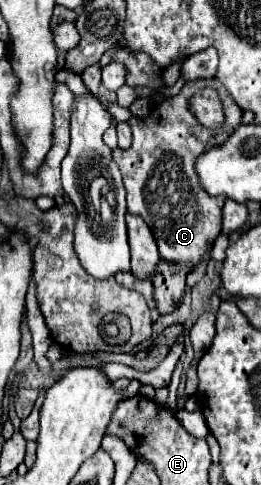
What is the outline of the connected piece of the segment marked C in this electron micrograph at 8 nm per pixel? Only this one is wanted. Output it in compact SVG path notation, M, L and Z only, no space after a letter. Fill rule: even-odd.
M200 79L186 83L178 95L156 103L148 117L140 119L132 115L128 119L134 135L132 145L126 151L114 149L112 157L122 173L128 213L136 213L146 221L164 261L172 261L174 265L188 265L188 269L194 271L200 265L204 253L212 247L214 239L220 235L222 207L226 199L210 197L202 191L194 173L194 159L216 141L222 143L226 137L230 137L232 131L236 131L240 125L240 117L242 111L224 91L220 81ZM206 87L216 89L220 103L224 105L224 125L220 129L198 125L198 121L194 121L194 113L188 109L190 97L194 97L198 89Z

